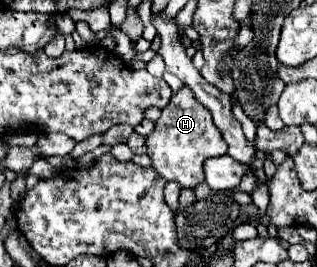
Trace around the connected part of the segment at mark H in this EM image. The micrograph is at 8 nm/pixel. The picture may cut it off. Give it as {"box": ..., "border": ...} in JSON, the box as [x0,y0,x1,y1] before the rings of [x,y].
{"box":[146,85,228,187],"border":[[[186,85],[178,93],[174,93],[170,105],[162,109],[154,131],[146,137],[146,147],[156,173],[166,181],[178,181],[182,187],[196,187],[198,183],[202,183],[202,163],[210,157],[224,155],[228,149],[226,141],[222,141],[222,133],[218,133],[218,127],[212,123],[210,111],[194,101],[194,93],[190,93]]]}

